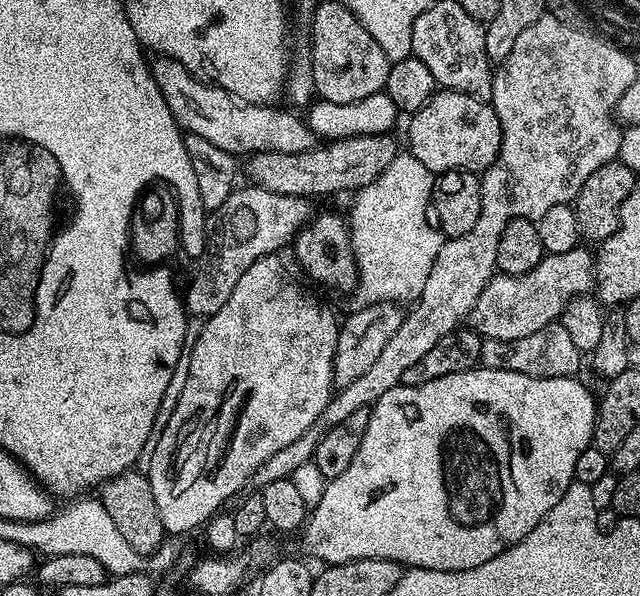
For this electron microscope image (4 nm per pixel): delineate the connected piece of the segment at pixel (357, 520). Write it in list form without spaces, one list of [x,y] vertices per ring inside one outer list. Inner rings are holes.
[[[477,367],[475,369],[467,369],[458,375],[442,375],[442,379],[434,379],[430,383],[422,383],[421,385],[395,385],[390,391],[386,391],[386,395],[382,395],[382,399],[378,399],[376,404],[370,409],[370,423],[366,423],[366,435],[362,435],[362,447],[358,447],[358,455],[354,455],[354,459],[350,459],[350,467],[346,467],[346,471],[342,471],[342,475],[331,478],[325,484],[322,491],[322,499],[318,499],[318,503],[311,506],[308,514],[308,520],[303,526],[304,533],[304,549],[312,557],[317,557],[320,563],[324,565],[337,565],[338,563],[350,563],[357,561],[359,557],[362,559],[386,559],[387,561],[397,561],[401,567],[411,567],[414,569],[433,569],[434,571],[466,571],[478,567],[482,563],[486,563],[490,559],[494,559],[494,555],[498,555],[502,551],[509,549],[514,543],[521,541],[526,535],[530,535],[530,531],[534,531],[534,527],[538,527],[538,523],[542,523],[542,519],[546,515],[546,511],[550,511],[550,507],[554,507],[554,503],[558,503],[558,499],[562,499],[562,495],[566,495],[566,487],[570,487],[574,480],[574,463],[578,463],[578,455],[582,455],[582,451],[586,451],[592,445],[592,432],[594,431],[594,423],[596,422],[596,406],[597,398],[592,397],[592,393],[586,386],[580,382],[579,376],[574,377],[531,377],[530,375],[522,375],[518,371],[498,371],[497,369],[485,369]]]

